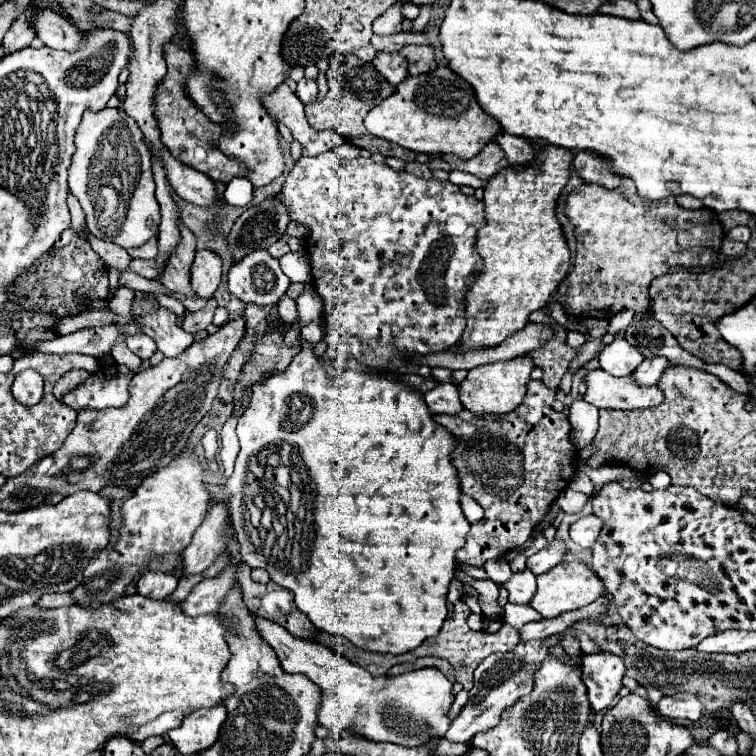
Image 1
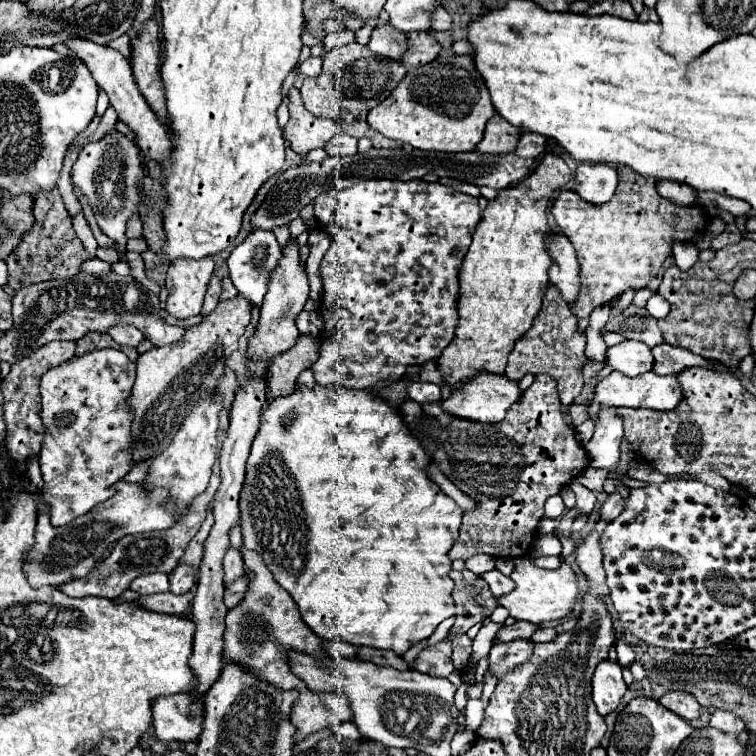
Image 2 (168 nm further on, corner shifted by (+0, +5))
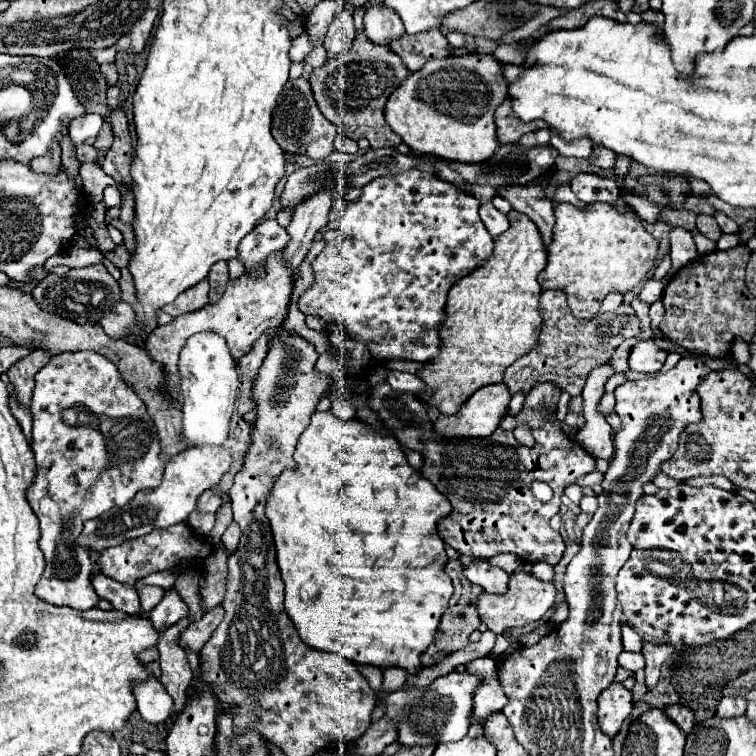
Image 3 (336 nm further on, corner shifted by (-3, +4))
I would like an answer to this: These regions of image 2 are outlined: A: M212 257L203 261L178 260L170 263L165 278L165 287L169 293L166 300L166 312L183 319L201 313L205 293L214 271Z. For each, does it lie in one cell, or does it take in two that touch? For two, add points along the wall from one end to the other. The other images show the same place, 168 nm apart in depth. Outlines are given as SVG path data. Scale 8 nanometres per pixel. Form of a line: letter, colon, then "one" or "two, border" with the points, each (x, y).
A: one

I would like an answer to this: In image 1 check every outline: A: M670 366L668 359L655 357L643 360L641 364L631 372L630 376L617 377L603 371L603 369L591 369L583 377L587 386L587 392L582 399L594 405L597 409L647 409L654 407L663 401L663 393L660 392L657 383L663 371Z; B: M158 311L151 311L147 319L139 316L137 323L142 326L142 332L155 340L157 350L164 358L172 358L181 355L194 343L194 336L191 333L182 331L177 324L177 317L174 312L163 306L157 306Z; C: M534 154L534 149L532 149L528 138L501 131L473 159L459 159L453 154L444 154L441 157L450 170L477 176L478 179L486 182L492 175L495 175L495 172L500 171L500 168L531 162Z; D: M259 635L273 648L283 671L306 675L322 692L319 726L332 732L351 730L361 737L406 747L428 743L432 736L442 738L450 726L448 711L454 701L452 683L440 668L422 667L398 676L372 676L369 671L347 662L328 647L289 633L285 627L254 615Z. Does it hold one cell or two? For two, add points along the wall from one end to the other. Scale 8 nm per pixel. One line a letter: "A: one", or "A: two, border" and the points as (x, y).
A: two, border (630, 376), (639, 386), (656, 386)
B: one
C: two, border (494, 139), (502, 152), (508, 164)
D: one

